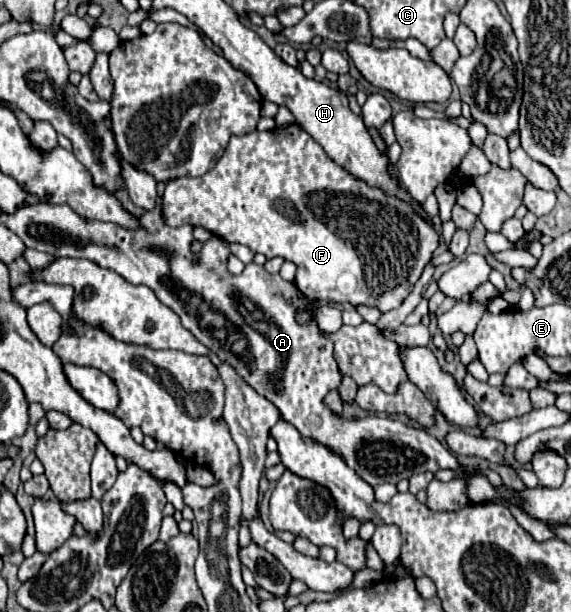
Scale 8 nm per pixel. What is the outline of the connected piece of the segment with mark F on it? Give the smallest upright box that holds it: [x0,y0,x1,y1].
[165,123,439,313]

